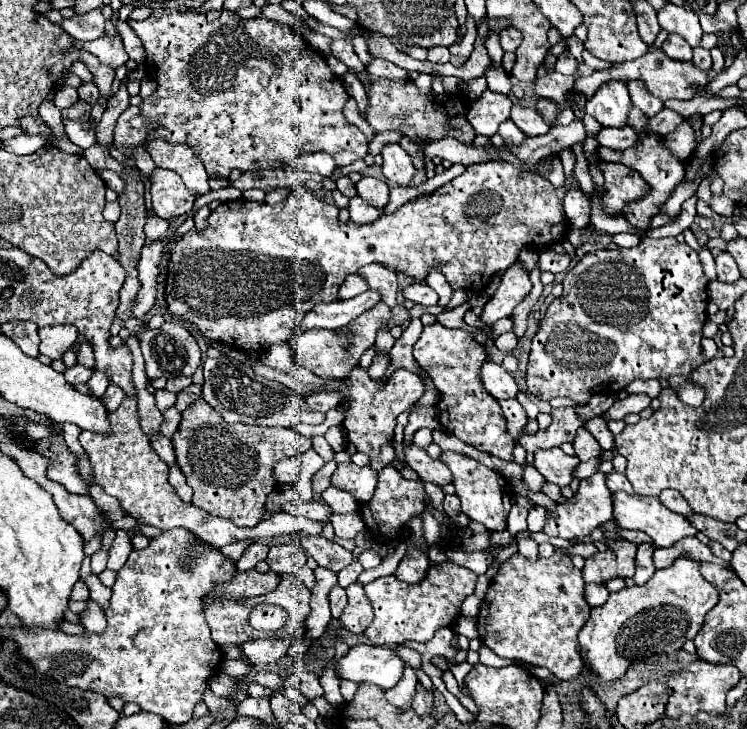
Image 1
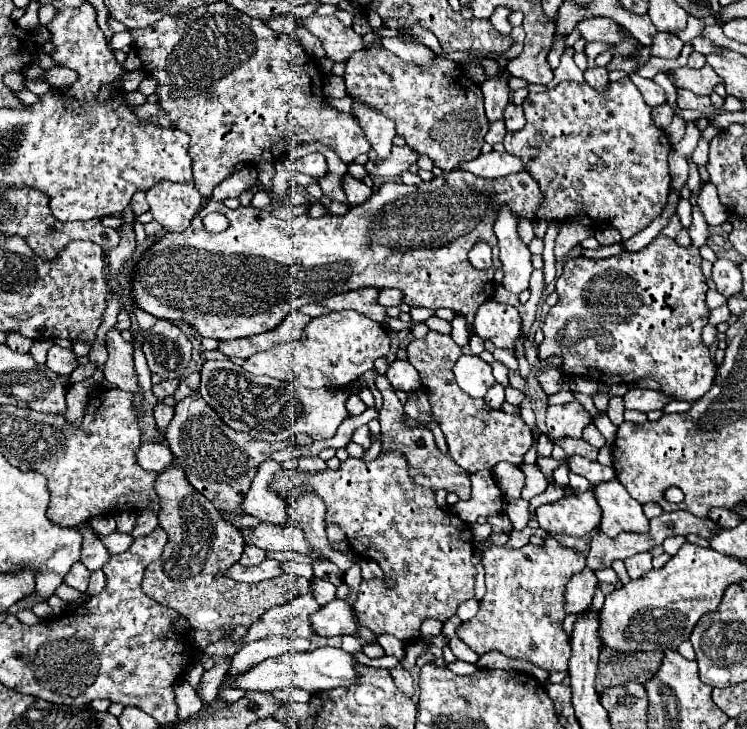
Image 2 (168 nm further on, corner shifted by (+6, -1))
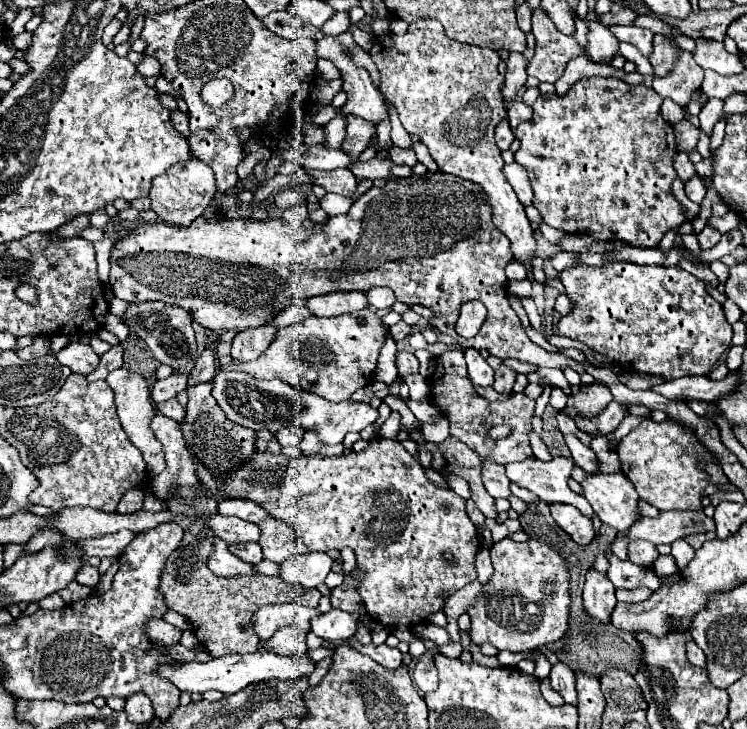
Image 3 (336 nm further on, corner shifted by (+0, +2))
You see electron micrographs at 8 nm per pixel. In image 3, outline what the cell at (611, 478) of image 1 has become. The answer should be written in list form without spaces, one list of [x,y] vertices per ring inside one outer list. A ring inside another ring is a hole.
[[[574,434],[564,436],[564,440],[566,440],[566,446],[570,448],[570,454],[572,454],[574,462],[576,462],[582,470],[586,470],[588,474],[594,474],[594,472],[598,470],[596,454],[594,454],[586,444],[582,444]]]

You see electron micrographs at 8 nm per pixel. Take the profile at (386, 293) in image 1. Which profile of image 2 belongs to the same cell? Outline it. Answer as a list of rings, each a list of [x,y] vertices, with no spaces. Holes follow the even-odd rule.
[[[364,287],[364,289],[354,289],[354,291],[346,291],[334,297],[324,299],[322,303],[330,309],[330,311],[342,311],[342,309],[354,309],[358,313],[364,313],[366,317],[378,321],[378,323],[386,323],[388,315],[384,305],[380,305],[376,301],[376,297],[380,295],[378,287]]]

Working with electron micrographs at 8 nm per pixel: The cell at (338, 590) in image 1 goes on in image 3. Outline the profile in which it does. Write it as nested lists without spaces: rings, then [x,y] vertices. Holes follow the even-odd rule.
[[[324,552],[296,554],[280,564],[280,578],[298,586],[316,588],[330,574],[332,558]]]

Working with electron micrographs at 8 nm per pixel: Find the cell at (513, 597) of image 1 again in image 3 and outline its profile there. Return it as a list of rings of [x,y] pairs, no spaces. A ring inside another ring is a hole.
[[[500,540],[490,548],[494,572],[478,602],[466,612],[472,620],[472,642],[494,644],[498,650],[528,652],[540,644],[560,640],[568,622],[568,570],[562,556],[540,540]]]

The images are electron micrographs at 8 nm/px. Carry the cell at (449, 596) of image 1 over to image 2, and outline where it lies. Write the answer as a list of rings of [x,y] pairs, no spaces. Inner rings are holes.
[[[382,451],[370,463],[364,463],[361,458],[349,457],[340,465],[338,471],[326,469],[318,475],[296,473],[296,479],[288,477],[288,471],[280,471],[270,487],[276,493],[284,495],[290,493],[294,485],[300,489],[300,493],[304,487],[316,491],[326,503],[326,523],[338,523],[346,533],[352,551],[356,551],[360,557],[374,559],[382,567],[384,577],[362,581],[358,599],[354,603],[358,623],[368,627],[376,639],[380,635],[394,635],[404,643],[410,643],[416,637],[420,637],[420,625],[424,619],[438,619],[444,623],[456,615],[458,605],[474,597],[476,567],[472,565],[474,541],[470,525],[460,521],[460,517],[456,517],[452,511],[440,509],[434,501],[432,489],[426,489],[412,481],[412,477],[408,475],[406,459],[400,453]],[[390,579],[394,581],[392,589],[386,585],[386,581]]]

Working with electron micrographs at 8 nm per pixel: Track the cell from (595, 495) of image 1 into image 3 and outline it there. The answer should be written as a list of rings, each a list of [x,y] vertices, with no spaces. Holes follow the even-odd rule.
[[[552,504],[552,518],[556,520],[556,524],[580,546],[586,546],[594,540],[594,526],[592,522],[580,514],[574,506],[570,504]]]

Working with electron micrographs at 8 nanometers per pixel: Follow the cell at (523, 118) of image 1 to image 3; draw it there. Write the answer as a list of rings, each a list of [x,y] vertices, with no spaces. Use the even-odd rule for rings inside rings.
[[[512,102],[508,106],[508,122],[512,128],[516,128],[520,122],[532,118],[532,108],[526,106],[524,102]]]

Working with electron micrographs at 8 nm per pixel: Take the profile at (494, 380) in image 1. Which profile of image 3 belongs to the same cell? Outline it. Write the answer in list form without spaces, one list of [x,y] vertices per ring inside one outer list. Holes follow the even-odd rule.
[[[466,348],[464,356],[466,356],[468,374],[470,374],[472,384],[476,384],[476,386],[492,386],[492,382],[494,382],[494,370],[480,356],[480,352],[474,350],[474,348]]]

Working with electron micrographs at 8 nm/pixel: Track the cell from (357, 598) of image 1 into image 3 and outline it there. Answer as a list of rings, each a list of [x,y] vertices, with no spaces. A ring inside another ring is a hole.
[[[332,608],[330,612],[310,620],[310,630],[322,640],[332,640],[332,642],[348,640],[350,636],[356,634],[356,628],[358,628],[356,618],[338,608]]]

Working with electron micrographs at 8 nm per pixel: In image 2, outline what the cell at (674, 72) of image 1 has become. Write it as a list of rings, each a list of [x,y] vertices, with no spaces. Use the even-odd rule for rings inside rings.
[[[704,65],[702,69],[692,67],[678,67],[668,71],[668,79],[678,89],[690,89],[694,95],[710,95],[716,83],[722,83],[722,79],[714,73],[710,65]]]

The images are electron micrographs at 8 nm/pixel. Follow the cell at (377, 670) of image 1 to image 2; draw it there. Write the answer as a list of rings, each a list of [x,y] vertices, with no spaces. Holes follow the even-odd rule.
[[[320,647],[308,653],[286,653],[280,657],[272,657],[268,661],[262,661],[254,665],[250,671],[234,679],[234,685],[246,691],[272,691],[272,689],[288,689],[288,687],[300,687],[308,693],[328,691],[336,687],[348,687],[358,681],[356,673],[356,659],[352,653],[346,653],[342,649],[334,647]]]

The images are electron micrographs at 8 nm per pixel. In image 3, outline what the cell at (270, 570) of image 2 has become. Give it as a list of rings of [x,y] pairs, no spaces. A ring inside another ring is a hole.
[[[224,540],[214,542],[214,550],[210,552],[212,556],[208,558],[208,568],[216,576],[240,576],[240,574],[254,574],[254,566],[248,562],[242,562],[234,554],[228,552]]]

